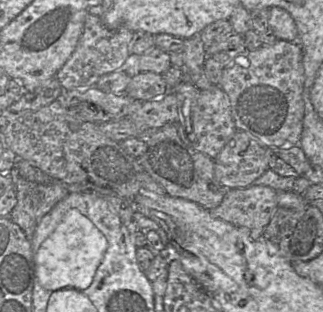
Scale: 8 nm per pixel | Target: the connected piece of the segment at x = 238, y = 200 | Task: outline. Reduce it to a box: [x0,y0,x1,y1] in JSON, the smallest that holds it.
[209,185,278,239]

